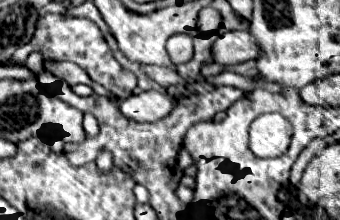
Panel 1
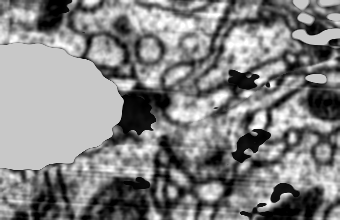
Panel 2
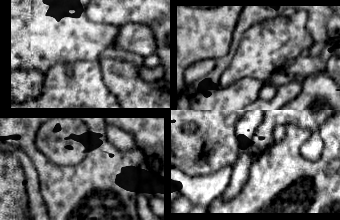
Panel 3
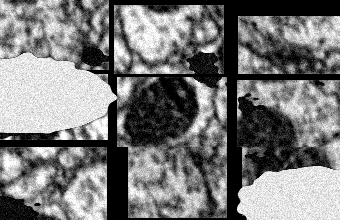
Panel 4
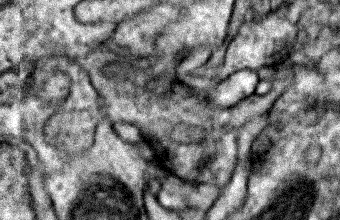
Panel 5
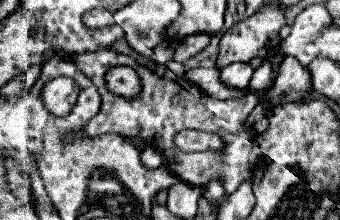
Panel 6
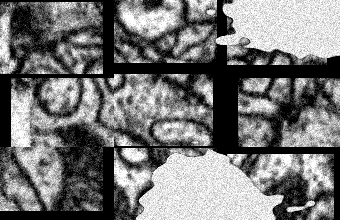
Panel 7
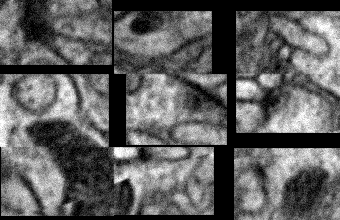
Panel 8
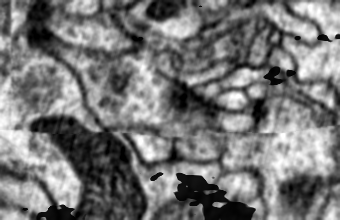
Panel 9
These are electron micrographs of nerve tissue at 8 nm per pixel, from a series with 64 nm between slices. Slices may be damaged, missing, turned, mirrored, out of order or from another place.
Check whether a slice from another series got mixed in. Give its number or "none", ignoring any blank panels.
4

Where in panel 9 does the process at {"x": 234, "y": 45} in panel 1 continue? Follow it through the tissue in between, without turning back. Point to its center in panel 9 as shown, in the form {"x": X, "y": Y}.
{"x": 175, "y": 15}

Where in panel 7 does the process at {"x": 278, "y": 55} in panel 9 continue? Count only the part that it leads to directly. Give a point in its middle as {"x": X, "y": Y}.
{"x": 305, "y": 87}

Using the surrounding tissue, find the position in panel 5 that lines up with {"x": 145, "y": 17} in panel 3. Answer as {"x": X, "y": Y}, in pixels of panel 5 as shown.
{"x": 134, "y": 19}

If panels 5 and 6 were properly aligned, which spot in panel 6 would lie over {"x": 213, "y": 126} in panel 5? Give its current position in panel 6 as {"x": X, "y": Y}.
{"x": 220, "y": 133}

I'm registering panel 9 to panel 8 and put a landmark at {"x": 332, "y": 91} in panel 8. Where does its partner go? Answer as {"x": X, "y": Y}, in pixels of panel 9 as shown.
{"x": 323, "y": 102}

